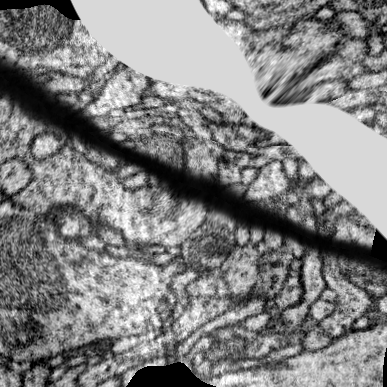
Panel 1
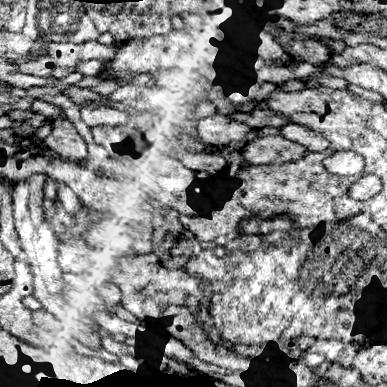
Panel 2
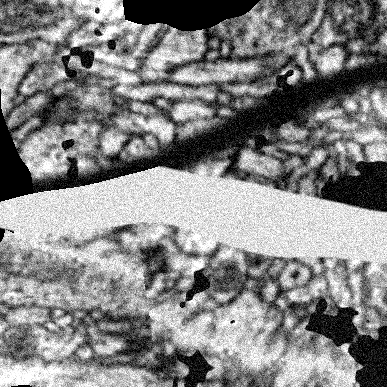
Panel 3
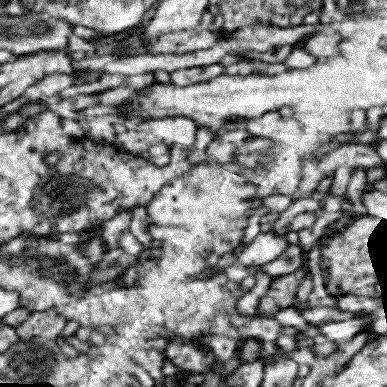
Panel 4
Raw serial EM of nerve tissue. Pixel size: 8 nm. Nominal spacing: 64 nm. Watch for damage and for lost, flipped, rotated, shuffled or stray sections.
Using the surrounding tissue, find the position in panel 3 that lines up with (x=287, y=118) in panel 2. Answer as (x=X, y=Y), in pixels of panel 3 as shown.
(x=126, y=122)

